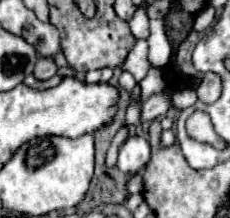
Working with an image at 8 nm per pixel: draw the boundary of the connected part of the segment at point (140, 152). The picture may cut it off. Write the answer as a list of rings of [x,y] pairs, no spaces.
[[[128,137],[118,151],[118,169],[132,175],[150,161],[150,143],[144,137]]]

